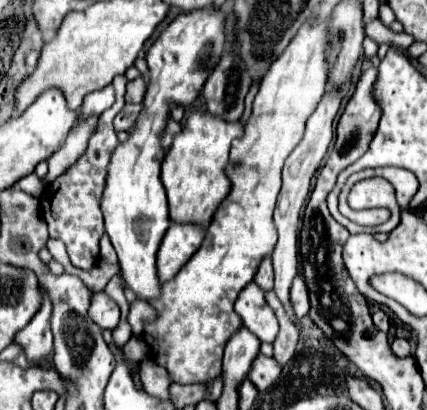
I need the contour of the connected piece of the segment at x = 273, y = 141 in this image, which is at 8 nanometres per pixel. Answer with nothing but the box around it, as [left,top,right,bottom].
[142,22,328,384]

